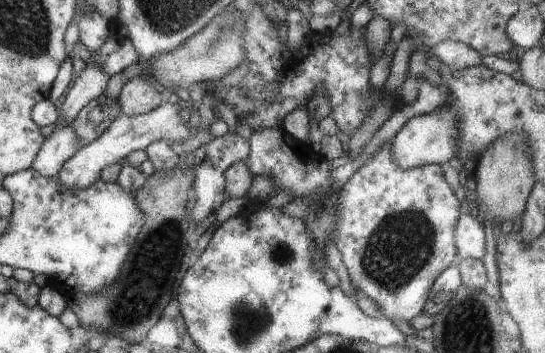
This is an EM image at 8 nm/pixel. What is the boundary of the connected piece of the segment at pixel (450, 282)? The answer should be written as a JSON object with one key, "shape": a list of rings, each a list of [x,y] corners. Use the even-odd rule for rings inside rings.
{"shape":[[[453,263],[430,286],[428,296],[426,296],[424,314],[430,316],[438,314],[445,304],[452,300],[452,296],[460,284],[463,282],[462,276],[460,276],[459,263]]]}

